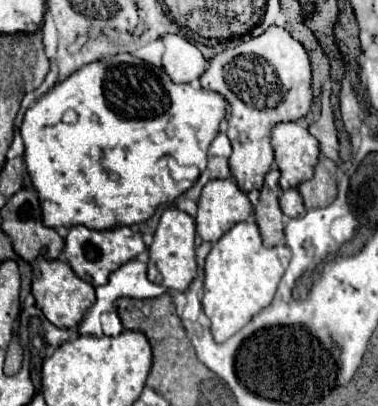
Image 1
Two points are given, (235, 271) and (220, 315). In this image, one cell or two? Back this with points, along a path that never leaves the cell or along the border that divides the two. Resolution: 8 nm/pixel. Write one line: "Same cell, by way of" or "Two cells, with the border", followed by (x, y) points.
Same cell, by way of (240, 285), (222, 304)

